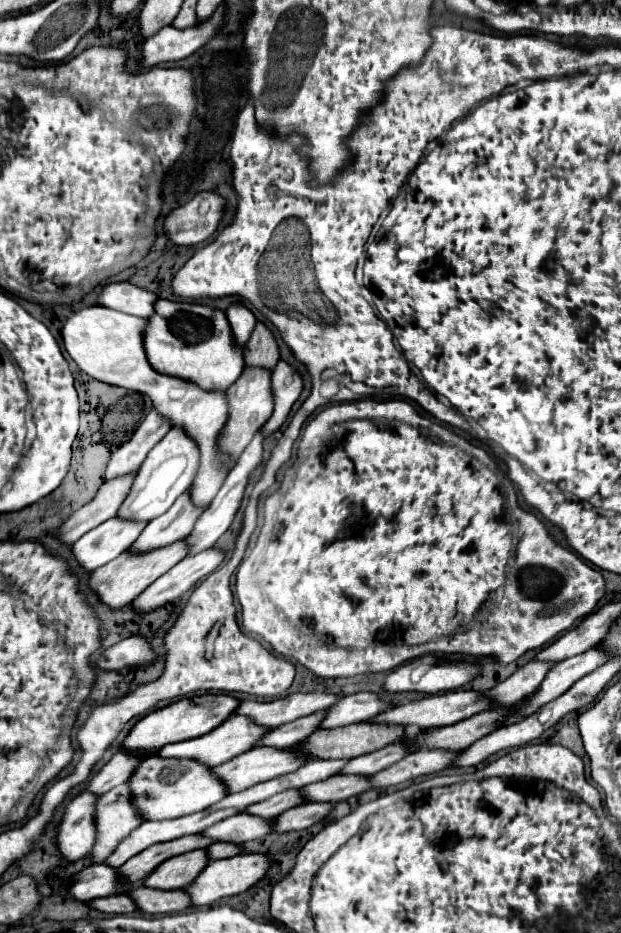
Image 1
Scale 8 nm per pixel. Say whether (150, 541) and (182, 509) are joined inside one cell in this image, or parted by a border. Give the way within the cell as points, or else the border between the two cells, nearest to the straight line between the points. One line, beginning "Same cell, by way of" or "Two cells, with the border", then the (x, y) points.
Same cell, by way of (159, 537), (176, 524)

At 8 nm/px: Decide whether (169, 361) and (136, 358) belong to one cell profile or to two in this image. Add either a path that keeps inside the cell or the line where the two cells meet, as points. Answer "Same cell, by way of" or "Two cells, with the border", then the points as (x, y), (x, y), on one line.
Two cells, with the border (146, 319), (143, 335), (144, 352), (146, 352), (150, 366), (156, 372), (166, 376), (182, 378), (182, 380), (187, 380), (207, 391), (226, 391)

